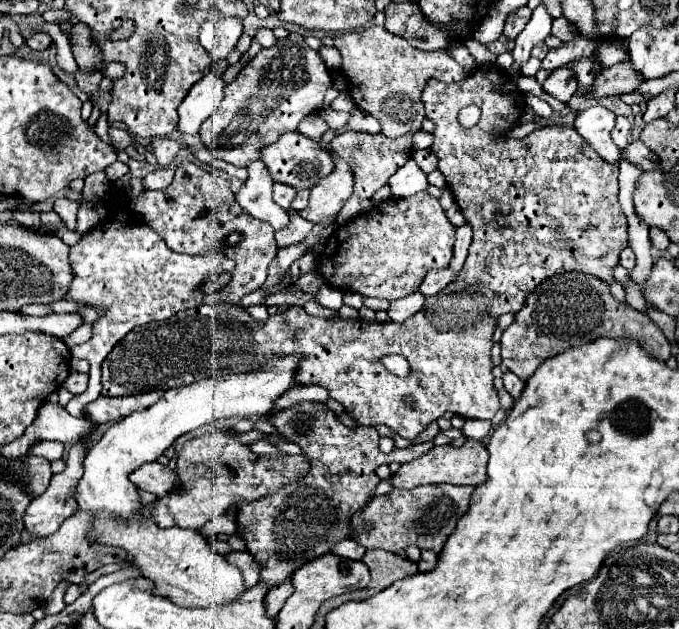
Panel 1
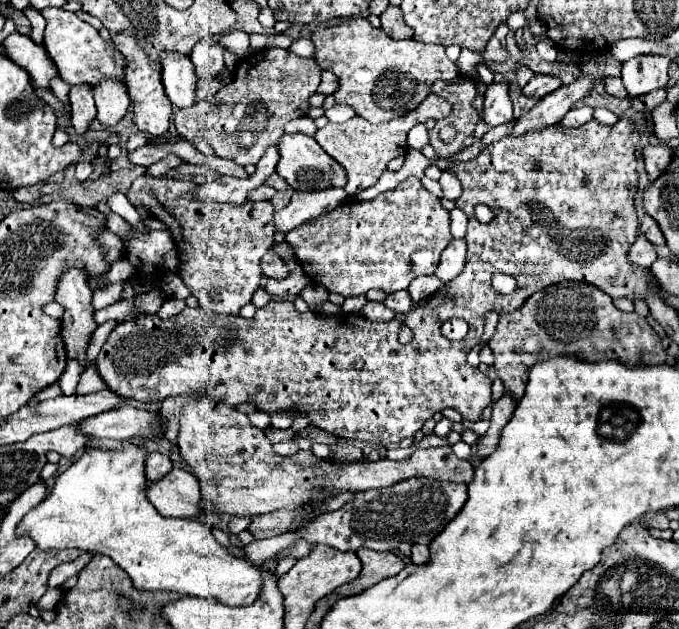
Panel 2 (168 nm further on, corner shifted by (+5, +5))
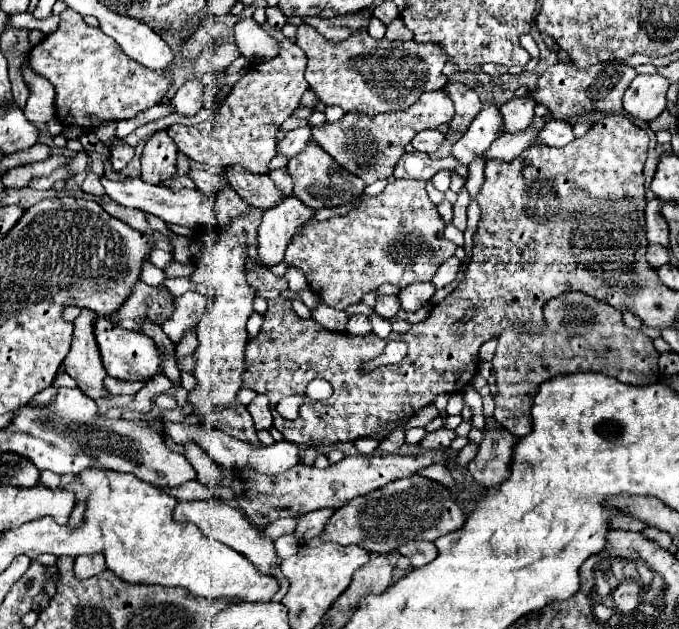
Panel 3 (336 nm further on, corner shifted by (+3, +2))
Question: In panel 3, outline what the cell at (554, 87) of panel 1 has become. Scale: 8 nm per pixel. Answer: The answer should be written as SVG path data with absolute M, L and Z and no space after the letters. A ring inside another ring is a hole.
M521 96L521 98L513 98L507 104L501 106L501 114L505 118L505 128L503 132L521 132L525 130L531 120L533 120L533 108L535 108L535 98Z

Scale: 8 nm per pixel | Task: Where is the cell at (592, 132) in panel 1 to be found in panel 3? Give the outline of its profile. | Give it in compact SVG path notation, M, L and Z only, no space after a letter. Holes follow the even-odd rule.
M551 118L545 128L539 132L537 140L533 144L547 144L547 146L567 146L575 140L573 124L571 122L559 122Z

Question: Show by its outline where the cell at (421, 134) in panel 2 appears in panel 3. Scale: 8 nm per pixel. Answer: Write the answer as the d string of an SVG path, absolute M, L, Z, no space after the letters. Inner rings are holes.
M423 130L423 132L419 132L419 134L411 140L411 144L413 144L413 148L415 148L417 152L433 154L433 152L441 146L443 140L445 140L445 136L443 136L441 132L437 132L437 130Z

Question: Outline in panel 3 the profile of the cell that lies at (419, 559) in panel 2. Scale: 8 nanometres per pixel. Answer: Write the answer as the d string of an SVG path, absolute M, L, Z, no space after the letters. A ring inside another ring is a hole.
M407 542L399 548L399 552L411 560L413 568L421 568L437 558L437 548L433 542Z

